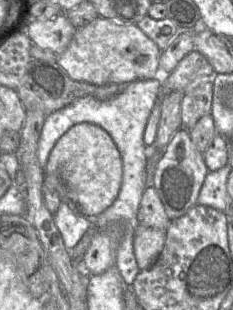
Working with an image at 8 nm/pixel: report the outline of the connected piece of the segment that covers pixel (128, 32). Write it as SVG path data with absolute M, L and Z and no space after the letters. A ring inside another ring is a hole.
M99 16L77 28L68 47L58 55L57 62L73 80L102 86L160 77L161 52L137 25L120 24Z

